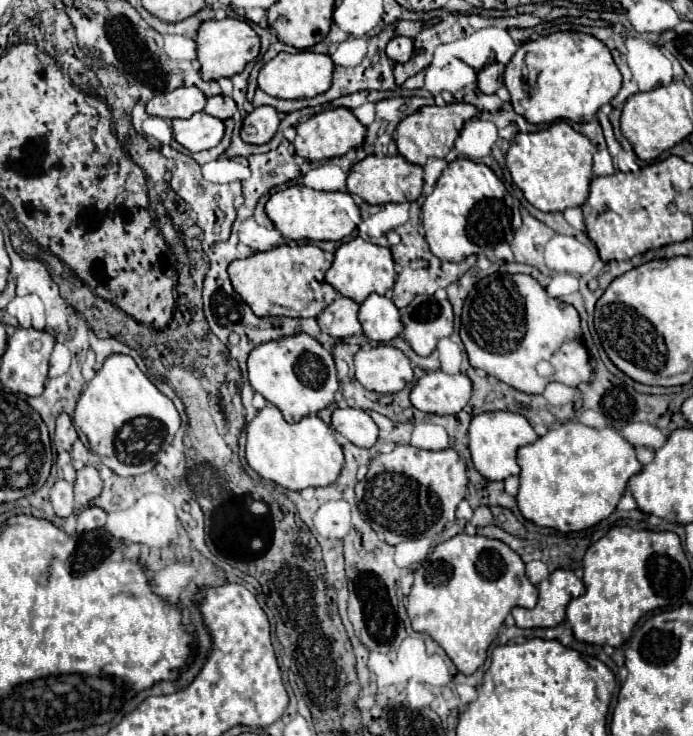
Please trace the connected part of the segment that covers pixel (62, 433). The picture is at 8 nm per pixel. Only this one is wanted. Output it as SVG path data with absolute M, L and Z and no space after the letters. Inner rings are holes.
M60 413L58 419L56 419L56 437L54 437L56 447L70 451L70 447L76 439L78 439L78 433L76 433L72 419L68 417L68 413Z

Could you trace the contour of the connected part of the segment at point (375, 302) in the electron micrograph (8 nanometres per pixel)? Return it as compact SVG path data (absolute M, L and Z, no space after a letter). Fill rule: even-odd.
M372 293L362 305L358 319L368 339L378 343L388 343L404 331L400 309L390 297Z

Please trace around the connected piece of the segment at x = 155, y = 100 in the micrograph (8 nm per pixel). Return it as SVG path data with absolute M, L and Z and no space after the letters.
M178 87L170 93L152 97L146 103L146 113L164 119L188 119L194 113L202 111L206 105L206 95L196 87Z

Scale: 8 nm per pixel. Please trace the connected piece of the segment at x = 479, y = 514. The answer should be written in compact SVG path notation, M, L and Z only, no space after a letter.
M480 505L476 511L474 511L474 517L472 517L472 525L488 525L492 523L492 513L486 505Z

